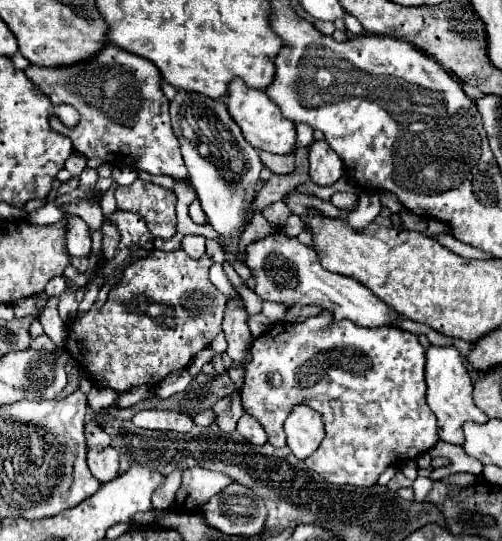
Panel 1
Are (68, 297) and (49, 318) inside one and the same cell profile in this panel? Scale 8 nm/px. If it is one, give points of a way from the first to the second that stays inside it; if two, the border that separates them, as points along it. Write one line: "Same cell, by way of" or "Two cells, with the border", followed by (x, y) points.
Two cells, with the border (60, 295), (58, 311), (60, 313), (60, 318), (62, 318), (62, 320), (66, 322), (66, 324), (68, 325)

